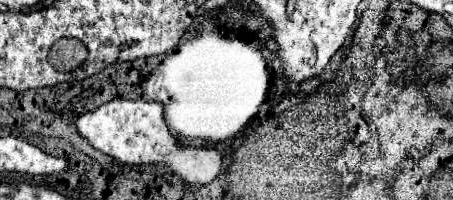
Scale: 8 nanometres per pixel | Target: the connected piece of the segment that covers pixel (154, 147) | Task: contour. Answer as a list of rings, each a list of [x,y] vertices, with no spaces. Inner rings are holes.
[[[116,98],[101,105],[91,114],[81,114],[75,122],[77,132],[107,156],[125,164],[167,164],[175,174],[191,184],[209,184],[221,172],[221,154],[215,148],[181,146],[169,132],[163,118],[163,104],[143,100]]]

